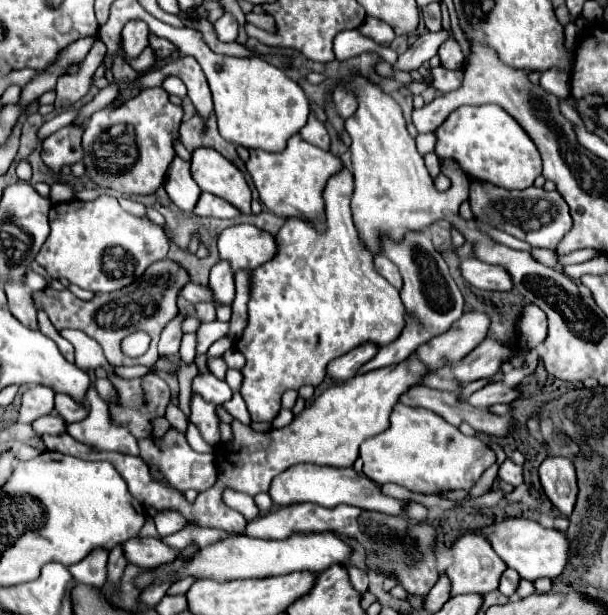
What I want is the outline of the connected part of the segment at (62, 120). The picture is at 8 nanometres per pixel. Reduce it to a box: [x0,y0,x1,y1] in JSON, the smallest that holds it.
[38,108,77,140]

